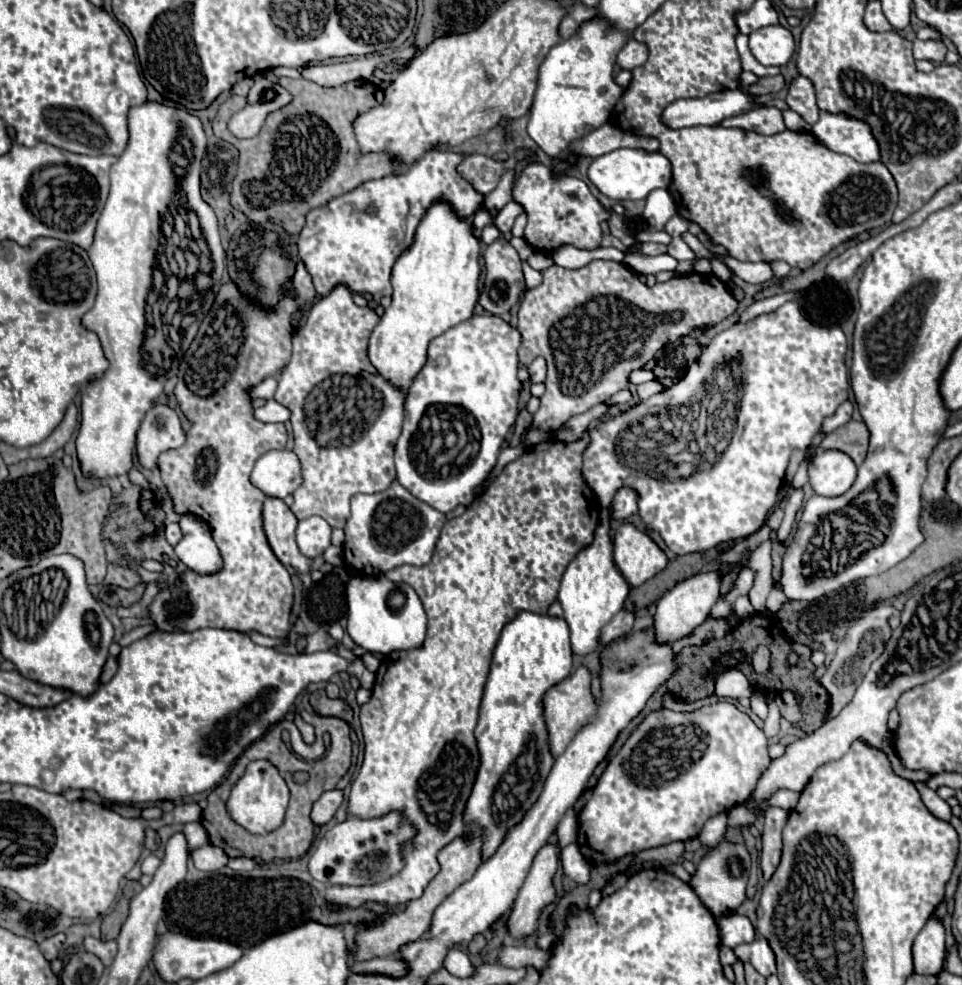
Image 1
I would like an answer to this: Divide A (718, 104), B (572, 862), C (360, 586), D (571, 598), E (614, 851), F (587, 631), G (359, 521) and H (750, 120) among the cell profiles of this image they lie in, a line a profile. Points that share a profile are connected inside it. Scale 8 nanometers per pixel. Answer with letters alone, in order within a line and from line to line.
A
B
C
D F
E
G
H

